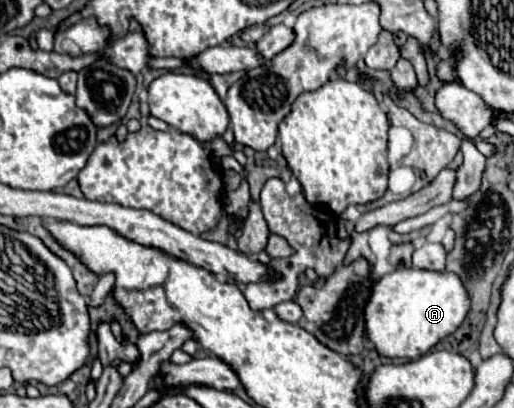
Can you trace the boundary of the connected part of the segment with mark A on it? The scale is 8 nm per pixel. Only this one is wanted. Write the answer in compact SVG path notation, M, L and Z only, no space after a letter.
M397 268L397 270L389 272L389 274L381 276L379 280L375 280L373 286L371 286L371 296L369 296L369 300L367 300L367 306L363 308L365 336L373 342L375 350L377 350L381 356L385 356L385 358L419 358L419 354L427 354L439 340L443 340L445 336L453 334L453 332L459 328L459 324L463 322L463 318L465 318L467 312L469 312L469 296L467 296L467 290L465 290L465 286L461 284L461 280L459 280L457 274L453 274L453 272L431 272L431 270L419 270L419 268Z

